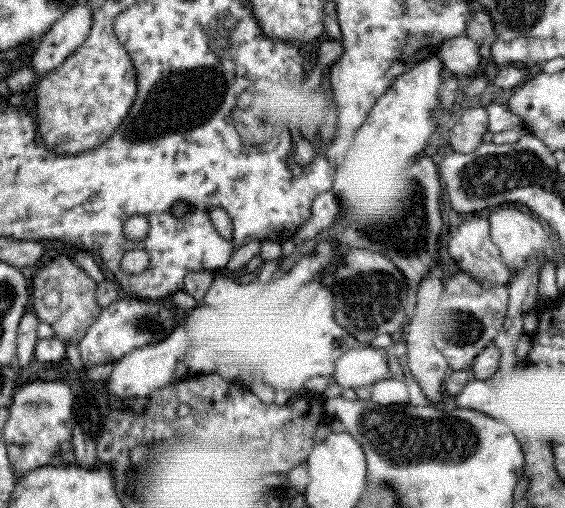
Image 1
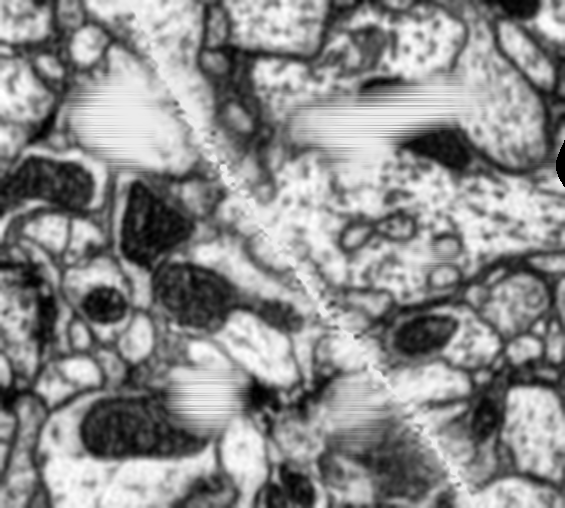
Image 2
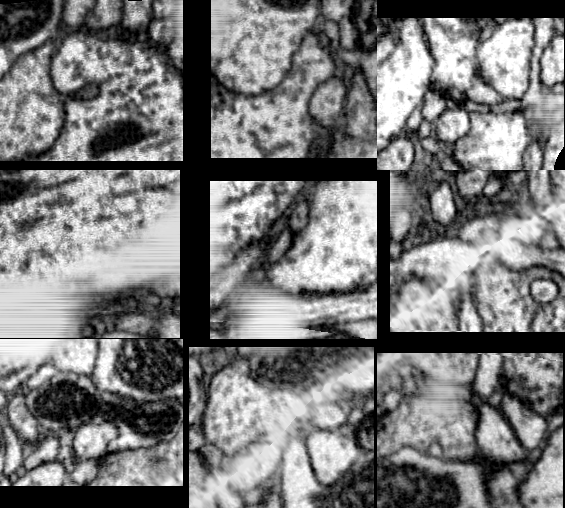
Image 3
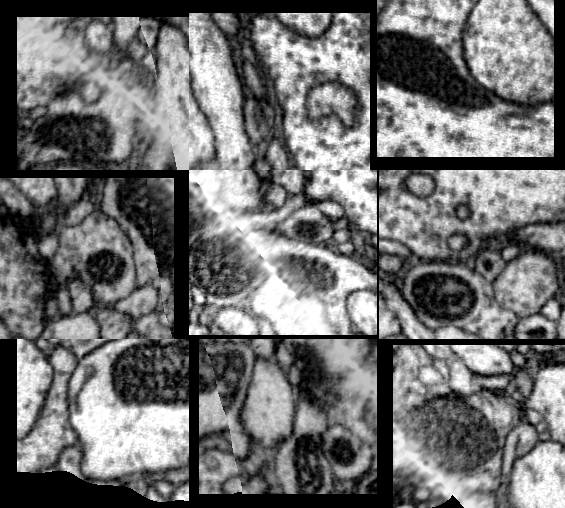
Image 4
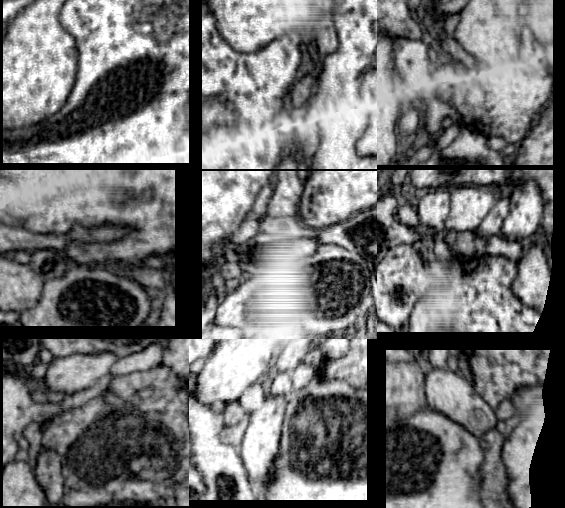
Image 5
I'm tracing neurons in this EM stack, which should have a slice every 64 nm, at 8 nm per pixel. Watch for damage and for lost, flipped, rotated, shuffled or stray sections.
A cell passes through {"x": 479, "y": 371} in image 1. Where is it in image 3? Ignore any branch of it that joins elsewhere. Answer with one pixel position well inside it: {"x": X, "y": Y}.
{"x": 489, "y": 378}

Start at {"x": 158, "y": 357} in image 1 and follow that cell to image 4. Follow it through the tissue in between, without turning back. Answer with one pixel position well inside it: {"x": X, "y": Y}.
{"x": 483, "y": 358}

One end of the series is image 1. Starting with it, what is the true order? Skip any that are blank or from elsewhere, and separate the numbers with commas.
1, 2, 4, 5, 3

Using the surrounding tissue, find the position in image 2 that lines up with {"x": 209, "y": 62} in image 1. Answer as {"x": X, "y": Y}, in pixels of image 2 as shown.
{"x": 376, "y": 73}

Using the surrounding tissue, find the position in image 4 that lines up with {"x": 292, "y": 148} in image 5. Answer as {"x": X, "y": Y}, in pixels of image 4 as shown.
{"x": 274, "y": 142}

